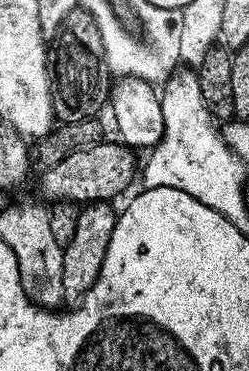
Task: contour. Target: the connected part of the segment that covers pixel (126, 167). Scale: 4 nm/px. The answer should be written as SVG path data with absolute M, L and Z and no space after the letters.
M101 140L94 143L94 145L86 146L81 150L72 151L71 154L64 156L64 160L56 164L55 167L48 168L40 174L42 180L42 194L43 199L50 198L54 202L72 202L75 204L89 204L91 202L105 202L109 203L110 198L114 198L117 194L122 194L130 186L130 181L135 181L136 166L134 170L135 151L131 147L123 146L121 141Z

